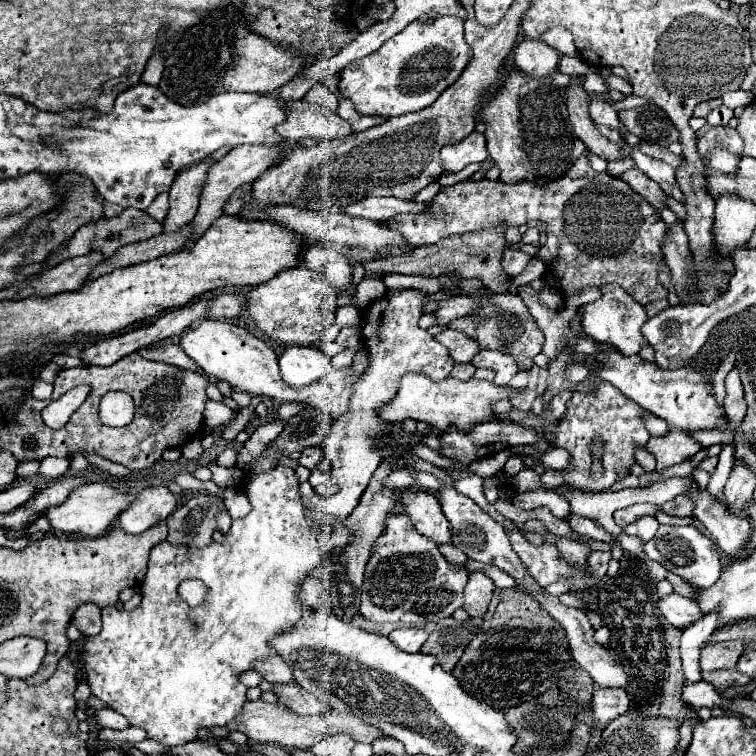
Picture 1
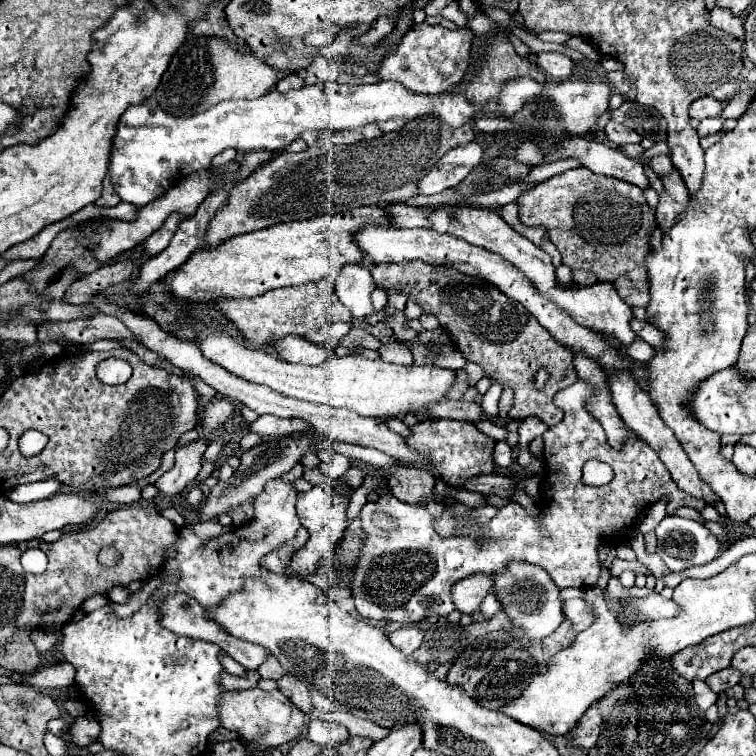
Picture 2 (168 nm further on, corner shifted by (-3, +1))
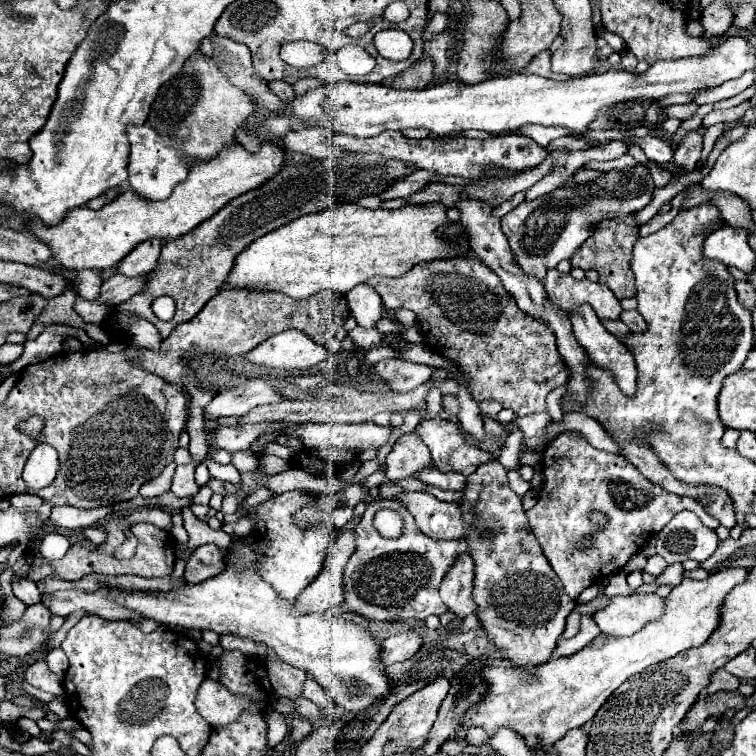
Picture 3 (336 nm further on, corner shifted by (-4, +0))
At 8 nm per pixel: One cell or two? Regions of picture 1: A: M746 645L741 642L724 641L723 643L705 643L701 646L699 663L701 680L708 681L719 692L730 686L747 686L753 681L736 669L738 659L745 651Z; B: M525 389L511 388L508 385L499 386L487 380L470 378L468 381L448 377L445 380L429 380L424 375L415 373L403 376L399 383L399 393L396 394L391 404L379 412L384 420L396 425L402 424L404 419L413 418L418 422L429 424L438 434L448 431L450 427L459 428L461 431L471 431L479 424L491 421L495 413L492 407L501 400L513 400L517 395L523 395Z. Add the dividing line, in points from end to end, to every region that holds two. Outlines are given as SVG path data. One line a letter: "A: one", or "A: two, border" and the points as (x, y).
A: two, border (734, 669), (717, 669), (701, 670)
B: one

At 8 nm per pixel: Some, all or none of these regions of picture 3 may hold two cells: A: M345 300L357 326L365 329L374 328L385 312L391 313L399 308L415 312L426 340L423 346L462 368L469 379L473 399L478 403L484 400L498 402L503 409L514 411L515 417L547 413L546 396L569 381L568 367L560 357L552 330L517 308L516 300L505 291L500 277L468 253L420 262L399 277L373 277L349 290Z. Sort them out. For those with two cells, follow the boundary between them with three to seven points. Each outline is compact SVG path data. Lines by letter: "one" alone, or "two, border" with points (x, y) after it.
A: two, border (367, 282), (379, 296), (386, 311)

